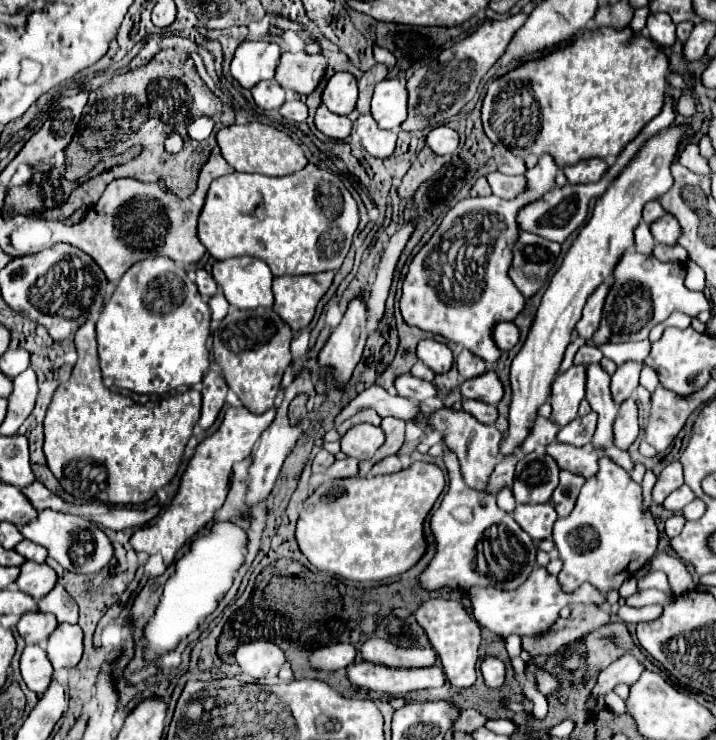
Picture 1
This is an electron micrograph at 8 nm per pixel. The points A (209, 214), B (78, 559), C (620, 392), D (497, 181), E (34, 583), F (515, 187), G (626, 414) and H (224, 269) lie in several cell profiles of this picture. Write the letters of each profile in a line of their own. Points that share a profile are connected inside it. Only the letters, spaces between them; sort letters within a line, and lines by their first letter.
A
B
C
D F
E
G
H

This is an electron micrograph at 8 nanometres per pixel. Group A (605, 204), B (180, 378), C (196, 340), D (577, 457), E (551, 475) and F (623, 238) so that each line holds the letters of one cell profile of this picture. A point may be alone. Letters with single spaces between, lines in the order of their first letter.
A F
B C
D
E

